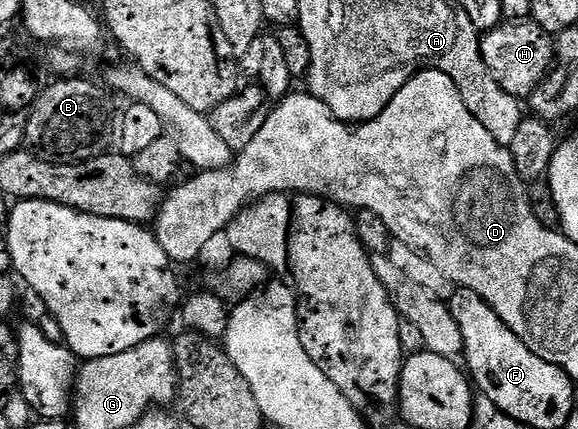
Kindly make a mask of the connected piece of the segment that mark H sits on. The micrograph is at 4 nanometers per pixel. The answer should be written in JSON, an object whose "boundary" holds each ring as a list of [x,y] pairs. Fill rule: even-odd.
{"boundary":[[[533,21],[504,22],[480,38],[479,48],[493,81],[497,81],[505,93],[520,101],[534,95],[536,89],[543,86],[548,78],[547,70],[557,59],[557,47],[552,36]]]}

